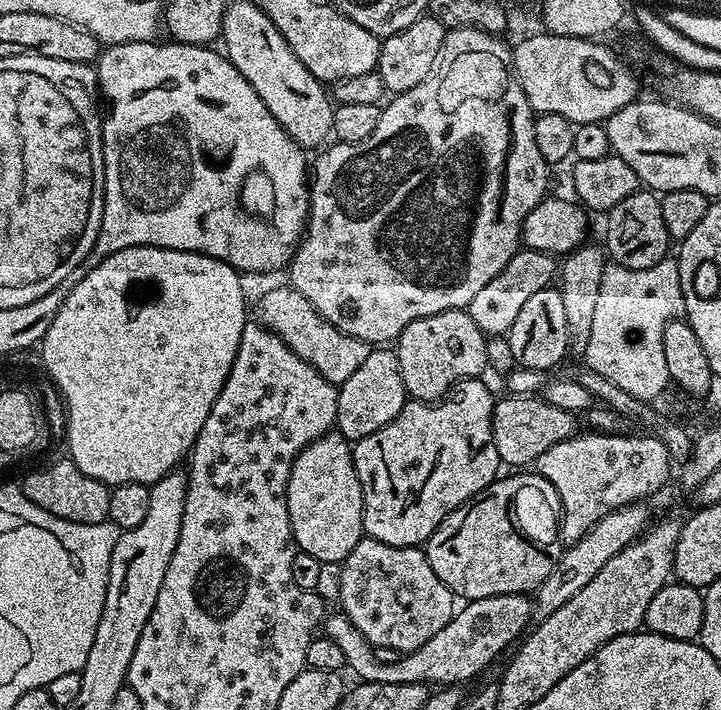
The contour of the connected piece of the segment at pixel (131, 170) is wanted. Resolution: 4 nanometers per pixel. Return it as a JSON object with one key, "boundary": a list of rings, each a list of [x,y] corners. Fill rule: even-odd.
{"boundary":[[[126,42],[105,47],[95,61],[96,82],[99,95],[108,103],[108,113],[102,116],[100,133],[102,134],[102,154],[104,155],[104,205],[102,222],[98,238],[88,255],[88,268],[97,268],[105,256],[112,256],[118,250],[151,246],[169,248],[183,252],[201,252],[210,258],[218,258],[235,268],[241,274],[247,272],[276,272],[287,269],[304,226],[308,222],[308,189],[310,187],[310,160],[307,160],[305,149],[278,126],[278,118],[266,110],[266,102],[258,98],[254,86],[238,74],[238,70],[224,55],[223,51],[203,44],[177,44],[167,42]]]}

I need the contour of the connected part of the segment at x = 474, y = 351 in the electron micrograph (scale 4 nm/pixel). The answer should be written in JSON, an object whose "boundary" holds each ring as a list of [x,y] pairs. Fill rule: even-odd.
{"boundary":[[[455,308],[442,310],[442,314],[430,314],[426,318],[418,318],[402,330],[400,337],[394,341],[394,351],[398,358],[398,370],[402,373],[402,386],[405,393],[414,400],[439,402],[449,395],[458,382],[475,380],[483,377],[489,371],[487,360],[487,342],[489,337],[470,318],[467,310]]]}

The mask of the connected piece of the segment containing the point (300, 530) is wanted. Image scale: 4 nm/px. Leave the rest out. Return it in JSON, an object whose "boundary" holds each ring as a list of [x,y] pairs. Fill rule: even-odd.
{"boundary":[[[338,430],[330,431],[322,438],[310,442],[310,446],[296,455],[296,461],[290,470],[288,489],[284,493],[290,514],[292,538],[297,549],[306,554],[314,554],[314,558],[318,558],[321,564],[340,564],[348,557],[350,550],[354,550],[354,546],[365,539],[364,495],[358,474],[354,470],[352,444]]]}

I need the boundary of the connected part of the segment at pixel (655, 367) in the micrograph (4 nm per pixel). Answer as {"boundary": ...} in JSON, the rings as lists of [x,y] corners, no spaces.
{"boundary":[[[665,258],[662,262],[658,262],[654,266],[650,266],[646,270],[630,270],[624,268],[620,264],[612,264],[605,267],[602,274],[602,286],[598,290],[598,306],[594,310],[594,322],[590,330],[590,342],[588,343],[588,351],[586,353],[587,367],[592,368],[602,374],[603,378],[608,378],[614,385],[625,391],[626,394],[632,395],[634,398],[643,401],[655,401],[655,396],[663,390],[664,387],[669,387],[668,371],[666,370],[666,353],[662,350],[662,332],[666,330],[666,326],[671,320],[678,320],[684,316],[684,295],[682,294],[682,282],[680,281],[680,266],[675,259]]]}

